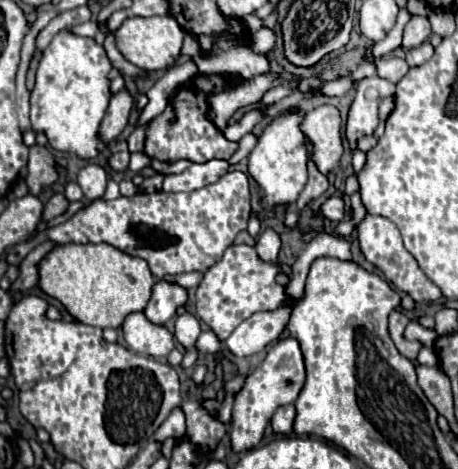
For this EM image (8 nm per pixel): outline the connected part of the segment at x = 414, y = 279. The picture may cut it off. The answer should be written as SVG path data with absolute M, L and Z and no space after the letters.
M366 214L366 218L358 226L358 240L360 240L364 258L368 262L372 262L374 266L378 266L384 272L386 280L390 280L398 290L410 294L416 302L430 302L430 300L438 300L442 296L440 288L426 278L426 274L422 272L418 262L414 260L414 256L404 248L398 228L388 218Z

